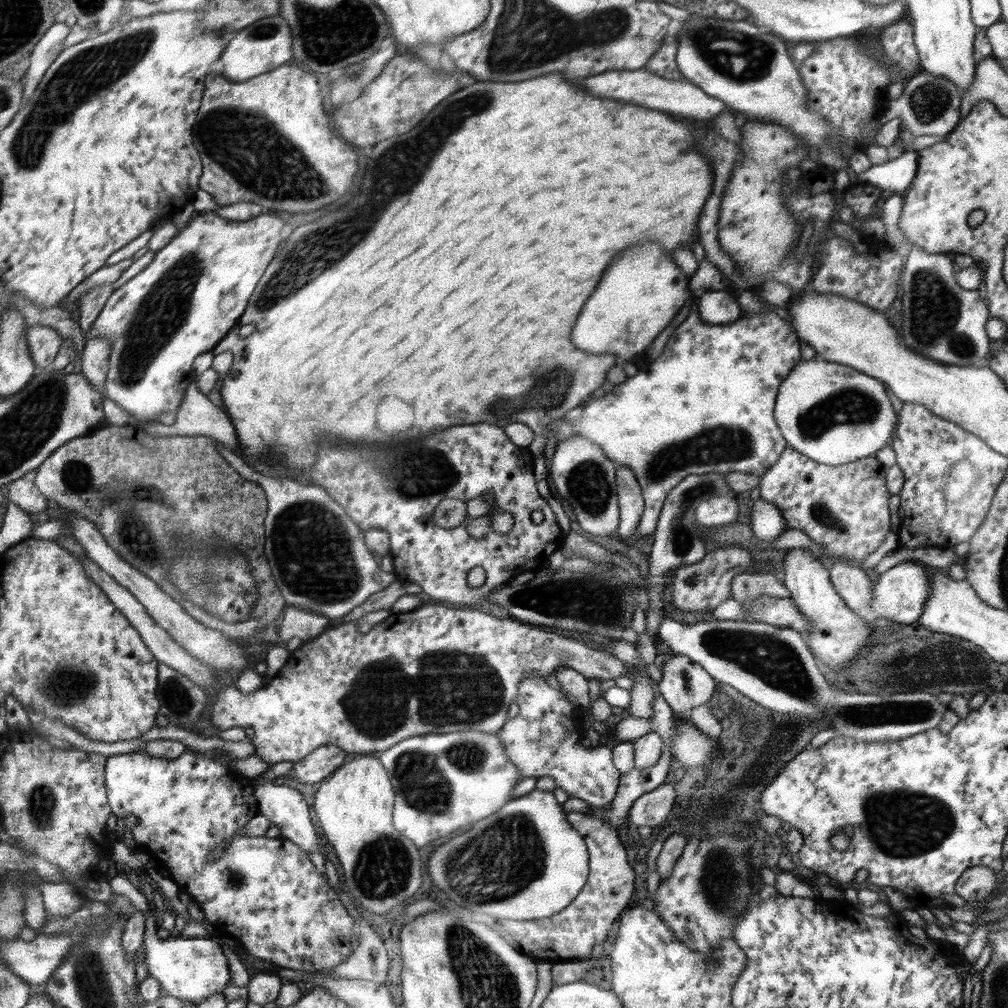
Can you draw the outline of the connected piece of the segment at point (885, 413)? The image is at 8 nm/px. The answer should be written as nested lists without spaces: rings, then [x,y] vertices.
[[[816,355],[811,360],[800,360],[788,376],[781,380],[775,399],[774,419],[787,446],[799,450],[820,464],[848,464],[862,457],[876,456],[877,450],[891,444],[890,439],[898,422],[898,412],[890,406],[886,389],[878,379],[854,368],[823,360]]]

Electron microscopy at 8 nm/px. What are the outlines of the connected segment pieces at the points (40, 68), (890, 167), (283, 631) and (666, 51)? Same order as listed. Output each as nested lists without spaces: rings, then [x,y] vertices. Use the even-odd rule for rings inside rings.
[[[55,22],[33,49],[27,61],[26,76],[23,80],[23,104],[26,104],[26,101],[30,99],[30,95],[40,84],[40,79],[42,79],[44,73],[65,49],[64,42],[70,29],[70,26],[64,22]]]
[[[906,150],[900,158],[887,161],[880,165],[872,165],[862,174],[852,175],[855,182],[866,182],[890,190],[900,196],[906,196],[906,191],[915,179],[918,168],[918,156],[912,150]]]
[[[290,606],[284,611],[283,623],[279,628],[280,635],[285,640],[290,640],[294,636],[302,637],[306,643],[324,633],[330,627],[329,620],[324,614],[318,615]]]
[[[676,36],[664,37],[662,46],[652,54],[644,69],[665,79],[682,79],[684,76],[682,76],[680,68],[676,66],[676,49],[678,49]]]

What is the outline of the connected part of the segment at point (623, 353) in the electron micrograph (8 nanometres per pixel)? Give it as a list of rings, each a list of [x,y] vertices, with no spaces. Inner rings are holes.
[[[644,244],[616,256],[604,272],[594,294],[584,304],[572,342],[576,348],[592,354],[614,353],[618,362],[627,362],[635,355],[644,354],[653,340],[674,320],[690,298],[689,277],[676,268],[668,266],[668,272],[656,272],[662,250],[656,244]]]

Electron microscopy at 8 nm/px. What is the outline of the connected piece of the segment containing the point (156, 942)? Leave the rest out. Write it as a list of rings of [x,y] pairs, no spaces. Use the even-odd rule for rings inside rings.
[[[153,905],[144,922],[144,962],[148,977],[160,986],[161,991],[188,1003],[204,1001],[210,994],[221,992],[230,984],[230,968],[224,956],[223,945],[215,943],[210,936],[206,937],[168,937],[160,938],[156,935],[156,922],[152,917]]]

